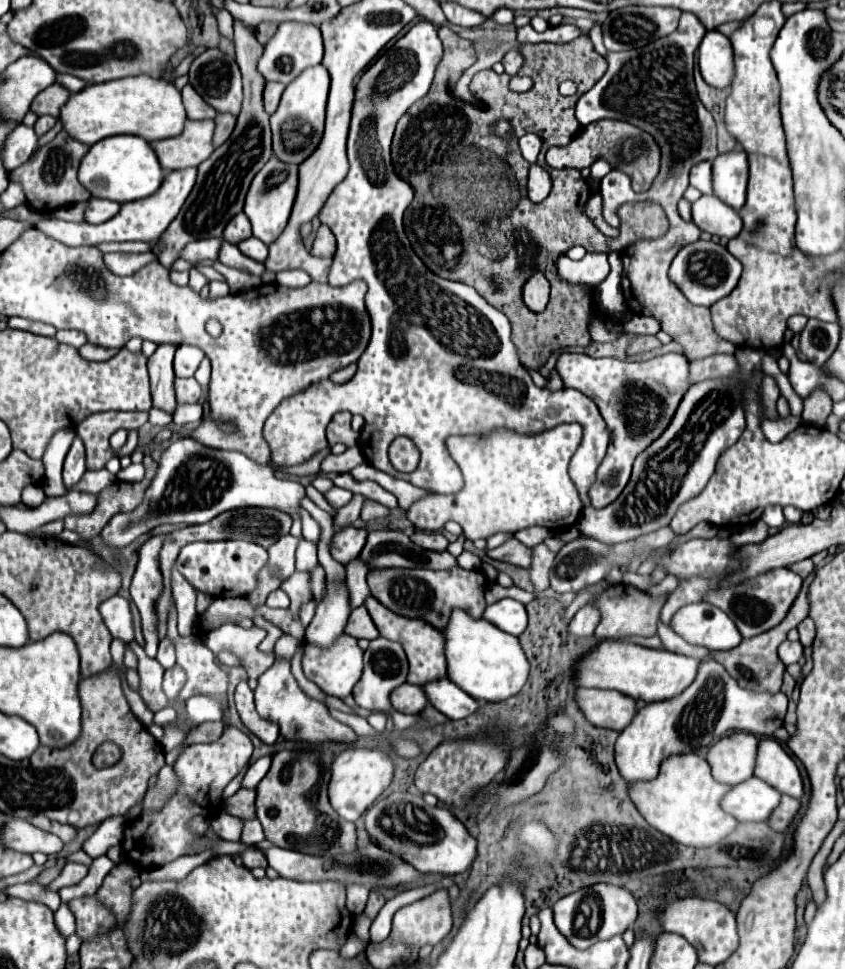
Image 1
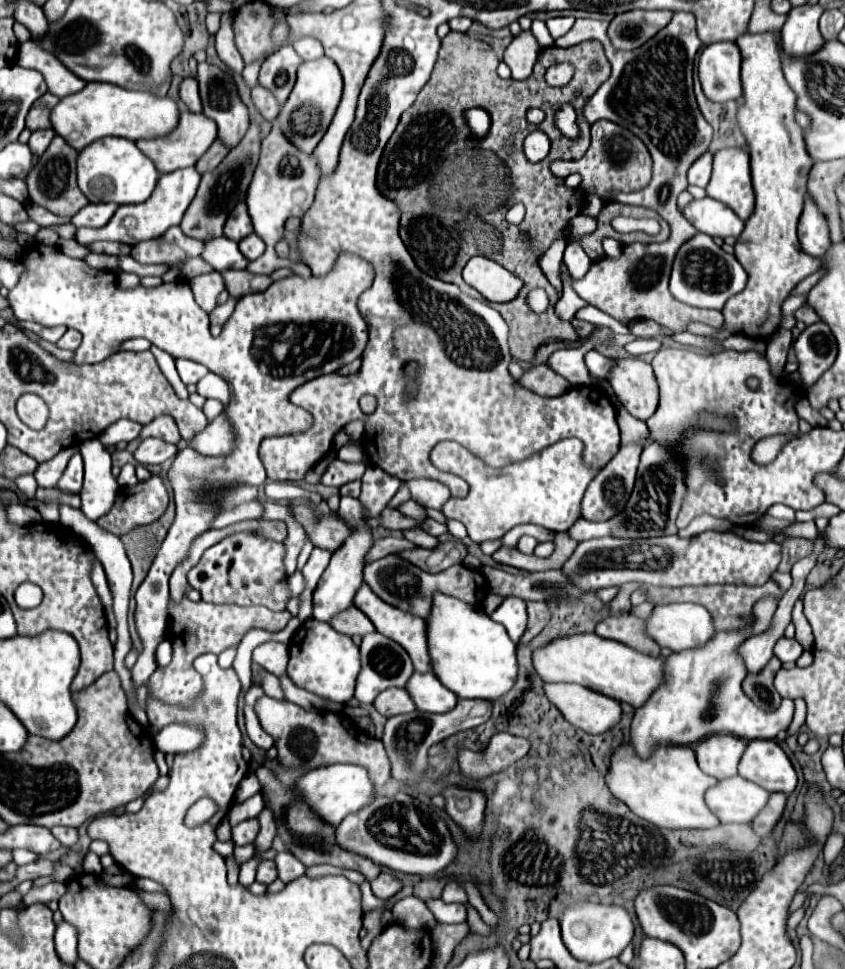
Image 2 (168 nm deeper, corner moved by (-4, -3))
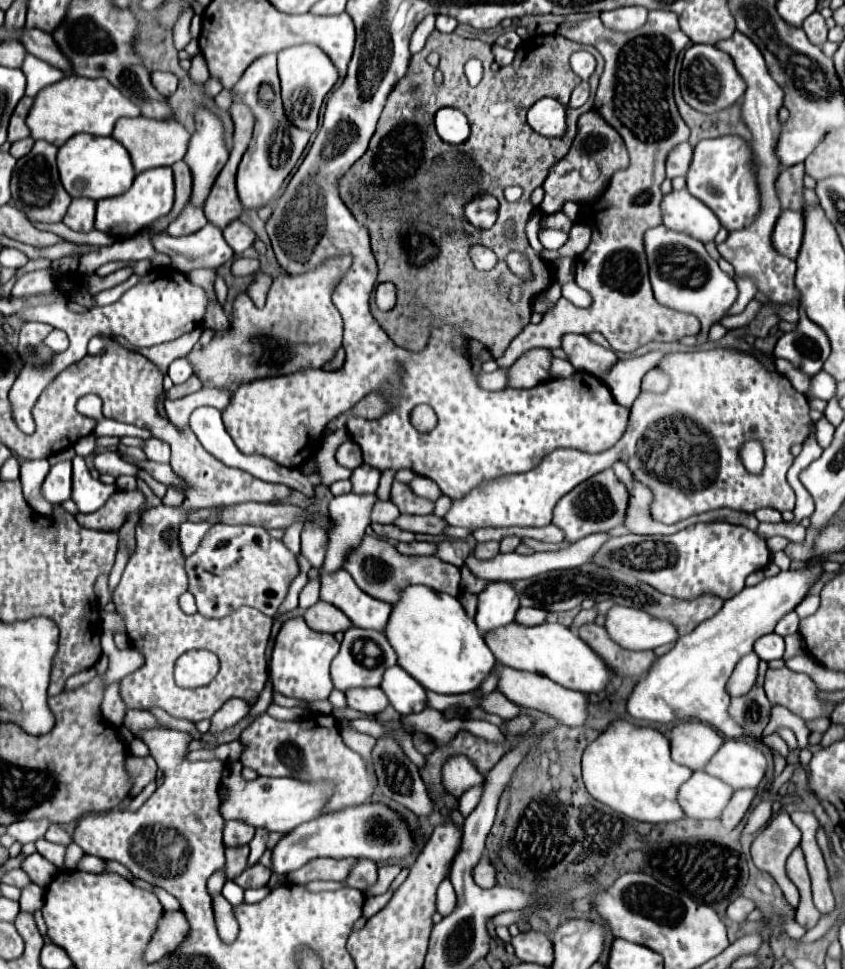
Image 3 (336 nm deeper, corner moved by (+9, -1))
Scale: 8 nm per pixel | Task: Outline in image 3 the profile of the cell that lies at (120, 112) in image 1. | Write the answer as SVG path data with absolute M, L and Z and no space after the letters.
M66 75L62 81L44 87L34 97L34 107L28 113L28 127L34 139L50 141L56 147L62 147L70 137L78 133L90 135L112 135L114 123L122 117L138 117L140 109L130 103L114 85L106 79L86 79L78 75Z

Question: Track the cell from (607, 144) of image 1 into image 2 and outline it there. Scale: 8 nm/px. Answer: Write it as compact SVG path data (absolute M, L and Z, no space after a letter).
M599 119L591 125L591 147L587 153L577 161L553 161L551 165L553 175L571 175L579 173L581 183L579 189L585 193L599 193L601 199L606 201L611 191L631 192L643 189L651 179L651 155L643 141L635 137L631 131Z

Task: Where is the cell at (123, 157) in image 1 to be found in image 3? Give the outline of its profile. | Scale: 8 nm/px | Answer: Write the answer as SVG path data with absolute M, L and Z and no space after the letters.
M88 133L74 135L60 147L58 171L70 197L88 197L94 201L126 193L136 177L128 151L114 137L94 137Z

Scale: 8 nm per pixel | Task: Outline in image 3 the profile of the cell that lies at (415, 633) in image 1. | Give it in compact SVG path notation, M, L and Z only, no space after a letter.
M344 569L332 575L320 575L320 581L320 599L342 609L342 613L348 615L356 627L374 631L386 629L392 605L364 593Z

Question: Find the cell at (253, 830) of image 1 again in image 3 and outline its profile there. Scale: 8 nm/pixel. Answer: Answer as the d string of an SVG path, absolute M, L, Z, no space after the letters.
M218 869L210 879L208 879L208 891L210 895L214 893L220 893L222 891L222 885L226 883L226 875L224 875L224 869Z

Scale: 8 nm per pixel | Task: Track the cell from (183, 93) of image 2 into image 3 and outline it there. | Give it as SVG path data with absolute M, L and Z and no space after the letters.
M154 71L152 73L152 85L158 89L160 95L170 97L174 95L174 91L178 89L178 79L172 73L164 73L164 71Z

